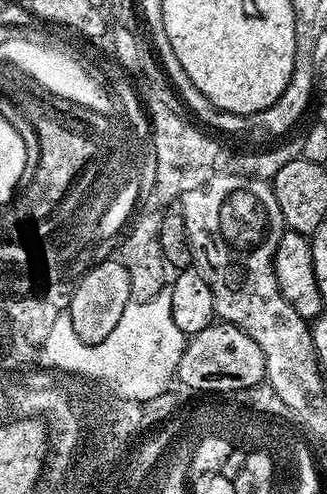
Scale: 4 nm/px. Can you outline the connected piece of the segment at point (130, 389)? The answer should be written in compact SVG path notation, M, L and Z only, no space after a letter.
M168 289L155 293L151 301L142 303L129 302L127 309L123 309L123 317L119 317L119 325L111 329L111 334L98 343L84 343L75 333L71 325L71 317L61 313L58 319L52 322L48 330L47 339L39 348L39 359L46 368L68 372L74 377L94 379L102 388L109 387L113 390L118 400L133 400L142 405L148 404L148 399L157 399L165 391L165 386L174 382L179 365L179 357L183 357L183 349L187 342L186 335L181 332L179 325L175 325L175 317L171 317L171 293Z

